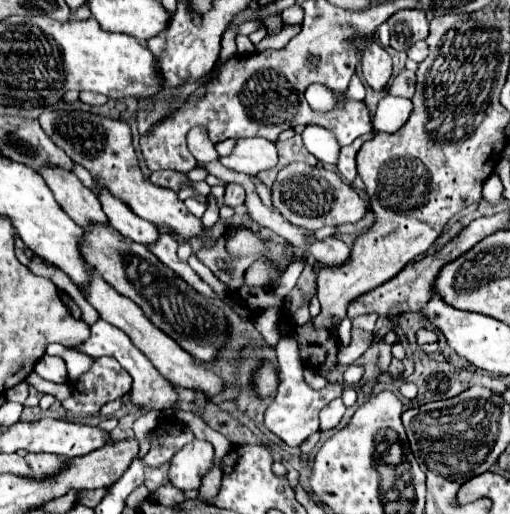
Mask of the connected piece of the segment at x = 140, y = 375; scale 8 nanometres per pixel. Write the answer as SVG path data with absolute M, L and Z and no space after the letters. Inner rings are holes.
M98 320L96 324L90 326L90 340L86 340L86 344L80 344L78 350L80 352L86 352L94 358L100 358L100 356L114 356L122 368L126 368L126 372L130 372L130 376L134 378L134 384L132 384L132 402L134 404L140 404L148 410L166 410L166 408L172 408L172 404L176 402L176 392L172 390L172 384L168 380L164 380L158 370L150 364L150 360L130 342L130 338L118 330L116 326L104 322L104 320Z

